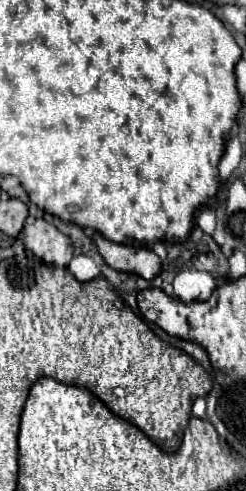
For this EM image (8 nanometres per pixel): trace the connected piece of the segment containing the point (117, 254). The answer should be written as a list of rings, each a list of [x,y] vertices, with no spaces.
[[[95,233],[93,237],[101,257],[109,267],[115,271],[131,271],[143,279],[153,279],[161,271],[161,259],[149,249],[141,247],[131,247],[131,245],[121,245],[105,239],[103,235]]]

